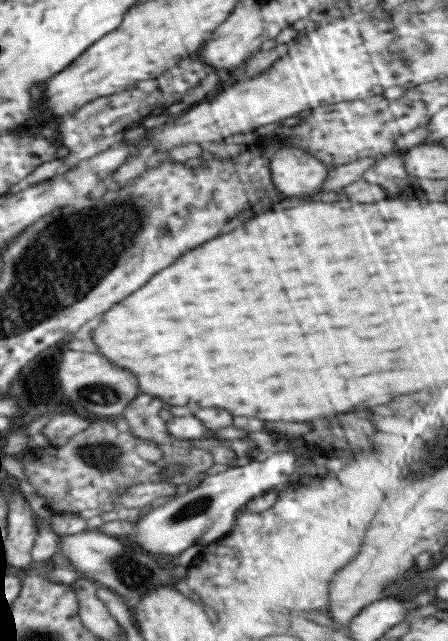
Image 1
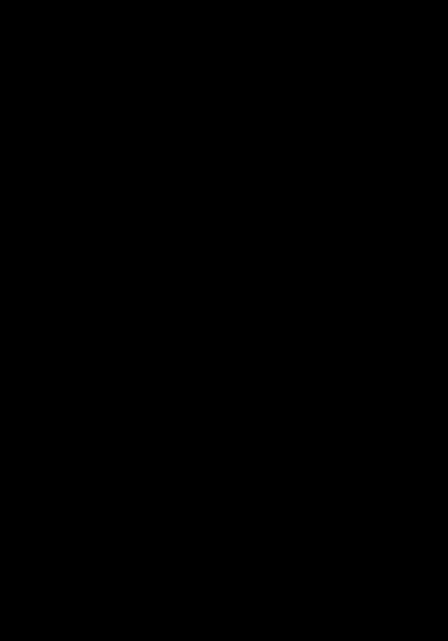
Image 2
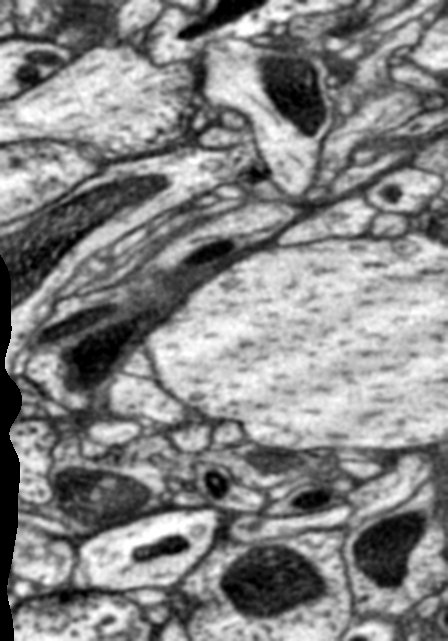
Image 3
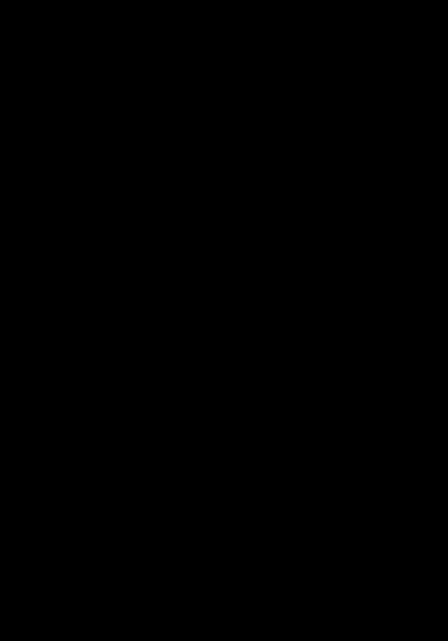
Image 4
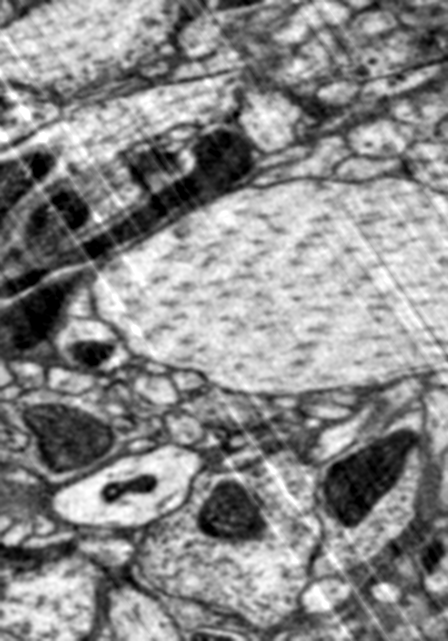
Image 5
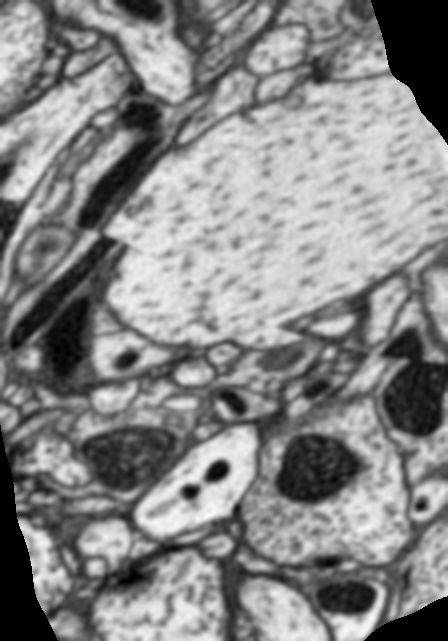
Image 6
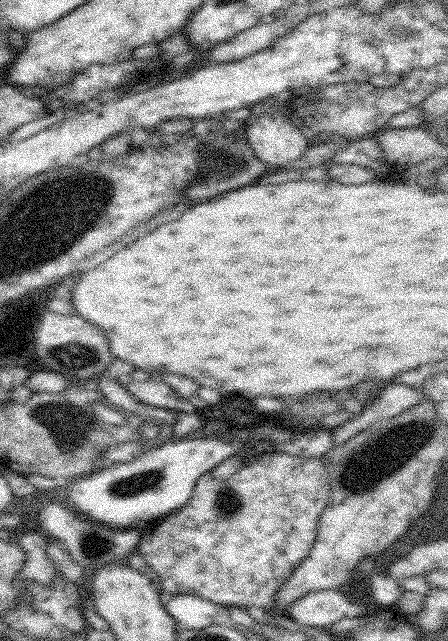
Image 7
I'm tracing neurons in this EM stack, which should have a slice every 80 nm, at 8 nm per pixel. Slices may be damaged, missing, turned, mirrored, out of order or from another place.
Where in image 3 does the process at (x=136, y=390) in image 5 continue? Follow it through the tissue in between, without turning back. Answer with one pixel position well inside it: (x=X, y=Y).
(x=195, y=438)

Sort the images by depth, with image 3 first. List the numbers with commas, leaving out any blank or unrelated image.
3, 6, 5, 7, 1

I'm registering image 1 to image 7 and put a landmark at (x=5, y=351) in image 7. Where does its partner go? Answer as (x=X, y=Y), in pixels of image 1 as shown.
(x=38, y=394)

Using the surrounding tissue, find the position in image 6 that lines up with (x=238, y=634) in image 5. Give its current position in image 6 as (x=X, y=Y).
(x=359, y=575)

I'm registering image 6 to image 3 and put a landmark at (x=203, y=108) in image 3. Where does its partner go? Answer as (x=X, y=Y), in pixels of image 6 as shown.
(x=55, y=48)

